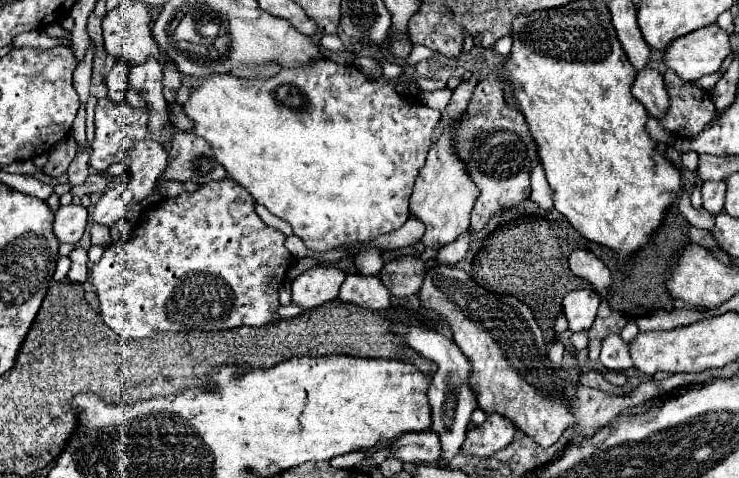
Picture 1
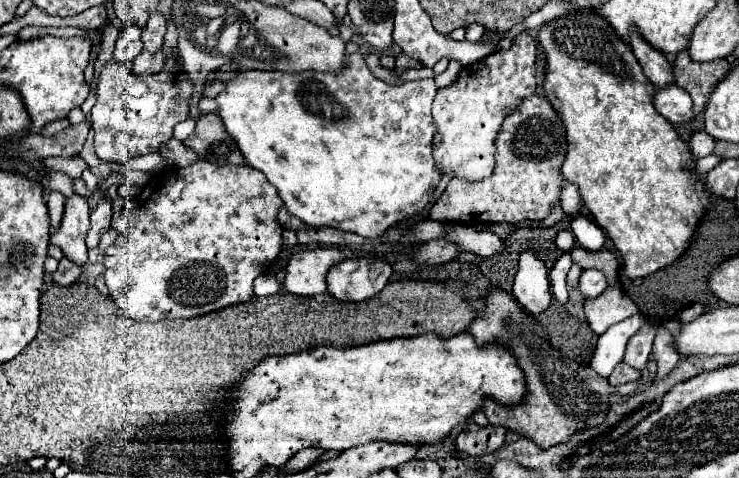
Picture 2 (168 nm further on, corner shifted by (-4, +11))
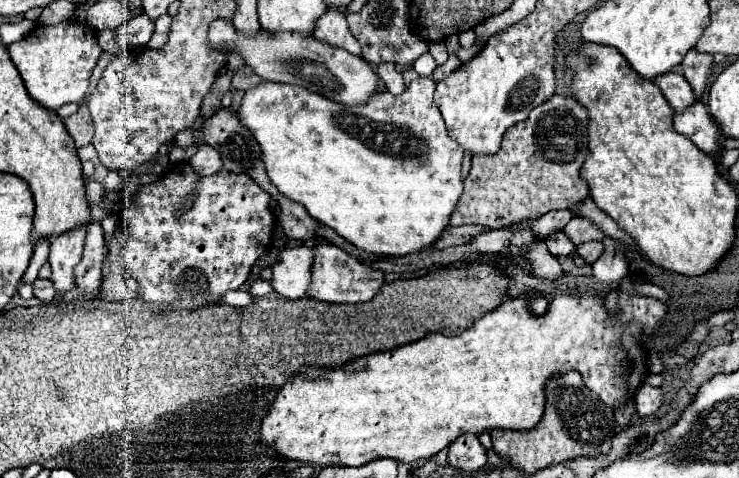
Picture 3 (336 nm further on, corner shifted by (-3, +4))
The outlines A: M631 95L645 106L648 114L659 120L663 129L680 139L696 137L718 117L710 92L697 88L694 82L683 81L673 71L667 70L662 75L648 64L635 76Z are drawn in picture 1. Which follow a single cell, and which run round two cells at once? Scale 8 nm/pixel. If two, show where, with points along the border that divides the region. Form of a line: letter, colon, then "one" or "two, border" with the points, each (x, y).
A: two, border (663, 75), (663, 84), (669, 103), (659, 119)

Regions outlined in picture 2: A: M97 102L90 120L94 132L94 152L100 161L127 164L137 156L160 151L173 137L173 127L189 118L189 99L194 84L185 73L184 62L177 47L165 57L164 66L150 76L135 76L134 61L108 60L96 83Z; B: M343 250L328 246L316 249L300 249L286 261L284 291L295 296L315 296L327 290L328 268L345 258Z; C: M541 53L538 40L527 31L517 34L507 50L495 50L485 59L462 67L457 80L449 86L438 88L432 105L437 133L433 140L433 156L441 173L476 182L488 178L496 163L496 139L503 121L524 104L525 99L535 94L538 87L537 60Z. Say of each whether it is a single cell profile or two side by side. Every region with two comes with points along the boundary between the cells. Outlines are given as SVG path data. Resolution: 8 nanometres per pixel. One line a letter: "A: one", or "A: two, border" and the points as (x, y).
A: one
B: one
C: one

